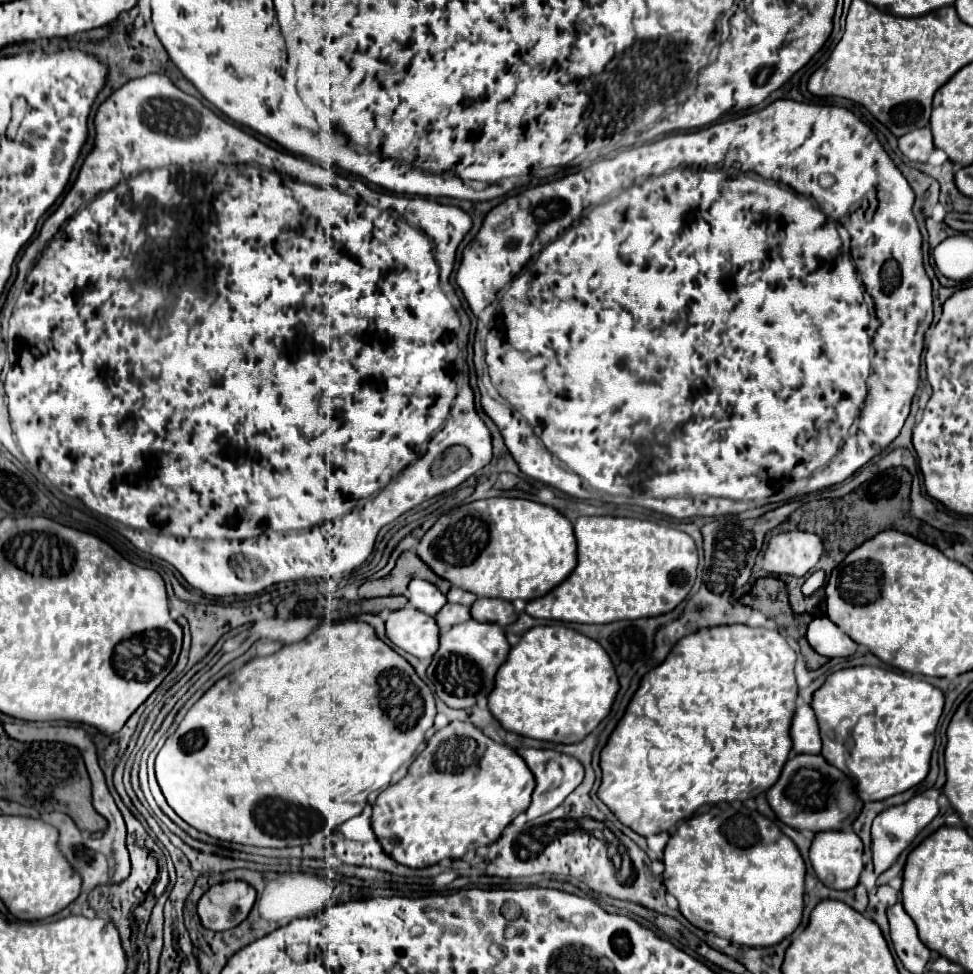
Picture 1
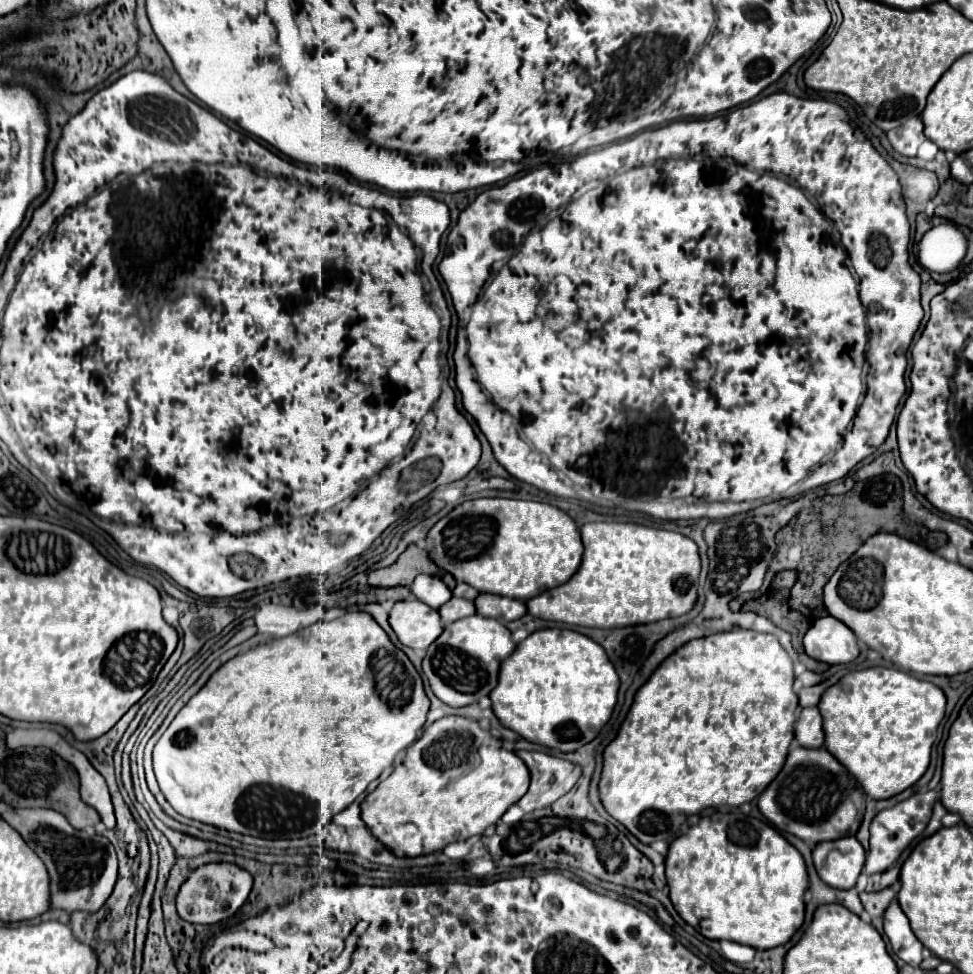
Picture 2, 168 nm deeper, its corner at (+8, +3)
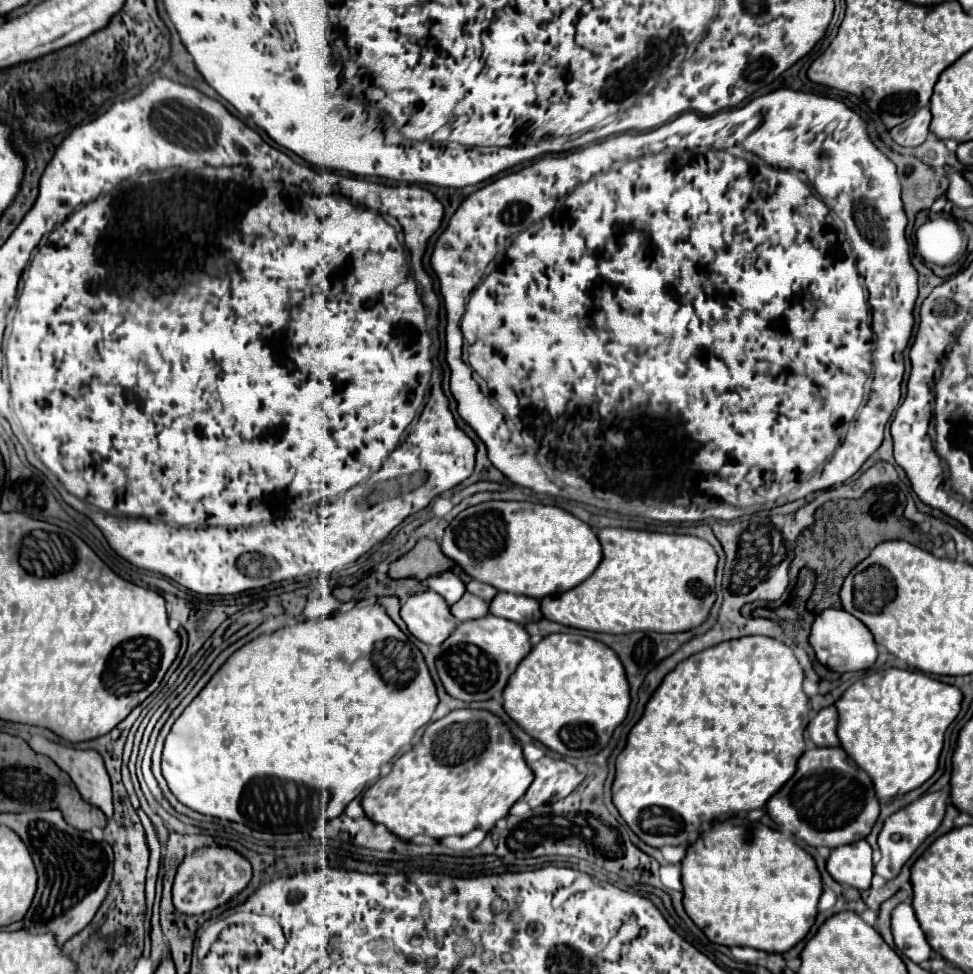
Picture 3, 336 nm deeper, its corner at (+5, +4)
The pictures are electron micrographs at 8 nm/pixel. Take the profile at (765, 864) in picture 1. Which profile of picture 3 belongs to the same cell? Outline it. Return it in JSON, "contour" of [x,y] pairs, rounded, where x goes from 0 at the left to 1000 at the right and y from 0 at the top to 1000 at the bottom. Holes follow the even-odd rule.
{"contour":[[[763,840],[736,846],[730,854],[719,858],[717,867],[707,871],[701,883],[701,908],[703,932],[730,967],[742,971],[771,971],[798,979],[810,977],[828,963],[839,947],[841,922],[845,918],[845,899],[828,873],[818,869],[808,856]]]}

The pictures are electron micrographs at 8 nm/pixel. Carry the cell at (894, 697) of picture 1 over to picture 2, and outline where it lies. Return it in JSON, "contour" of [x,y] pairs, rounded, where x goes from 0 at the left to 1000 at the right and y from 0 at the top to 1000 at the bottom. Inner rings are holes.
{"contour":[[[910,685],[875,689],[866,693],[862,701],[854,703],[846,714],[844,734],[848,748],[848,769],[873,790],[893,820],[914,820],[936,808],[953,792],[957,765],[961,761],[963,744],[969,738],[971,722],[973,718],[963,703],[945,699],[934,691]]]}

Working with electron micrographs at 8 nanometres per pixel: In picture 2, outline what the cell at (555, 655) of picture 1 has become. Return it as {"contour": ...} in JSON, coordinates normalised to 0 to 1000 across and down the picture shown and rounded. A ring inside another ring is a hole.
{"contour":[[[556,646],[531,660],[529,668],[517,679],[511,707],[503,716],[507,720],[507,732],[517,746],[533,753],[542,761],[585,773],[609,761],[626,740],[634,722],[634,707],[636,695],[618,662],[587,646]]]}

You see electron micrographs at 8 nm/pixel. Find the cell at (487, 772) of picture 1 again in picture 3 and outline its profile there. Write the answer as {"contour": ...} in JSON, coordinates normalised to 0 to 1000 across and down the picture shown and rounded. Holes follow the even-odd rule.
{"contour":[[[477,727],[465,729],[456,737],[440,743],[434,754],[434,762],[415,772],[405,782],[403,793],[374,813],[372,830],[382,844],[395,846],[403,856],[415,862],[423,862],[430,856],[452,862],[458,858],[477,858],[489,850],[504,854],[508,846],[522,836],[526,825],[541,815],[547,801],[549,795],[543,789],[536,766],[530,762],[524,747],[506,731]]]}

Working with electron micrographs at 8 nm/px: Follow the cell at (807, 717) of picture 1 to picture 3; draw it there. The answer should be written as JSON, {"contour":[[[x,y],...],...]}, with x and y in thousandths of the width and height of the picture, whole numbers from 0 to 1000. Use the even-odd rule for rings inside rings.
{"contour":[[[851,725],[839,733],[839,737],[830,743],[830,756],[839,766],[863,766],[859,756],[861,745],[861,729],[859,725]]]}

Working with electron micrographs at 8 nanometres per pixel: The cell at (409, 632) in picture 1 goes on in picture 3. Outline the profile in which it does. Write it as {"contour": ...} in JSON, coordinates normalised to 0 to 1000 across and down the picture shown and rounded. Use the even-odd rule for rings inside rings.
{"contour":[[[444,606],[421,612],[415,618],[411,632],[419,641],[419,647],[436,661],[454,661],[469,645],[462,622]]]}

